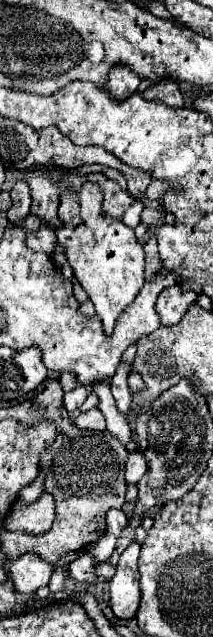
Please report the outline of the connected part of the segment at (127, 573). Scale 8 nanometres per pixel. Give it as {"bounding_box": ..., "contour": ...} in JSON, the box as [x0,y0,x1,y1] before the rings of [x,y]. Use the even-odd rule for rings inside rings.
{"bounding_box":[109,543,139,619],"contour":[[[131,543],[119,557],[117,571],[109,583],[111,609],[119,619],[135,617],[139,607],[139,543]]]}

